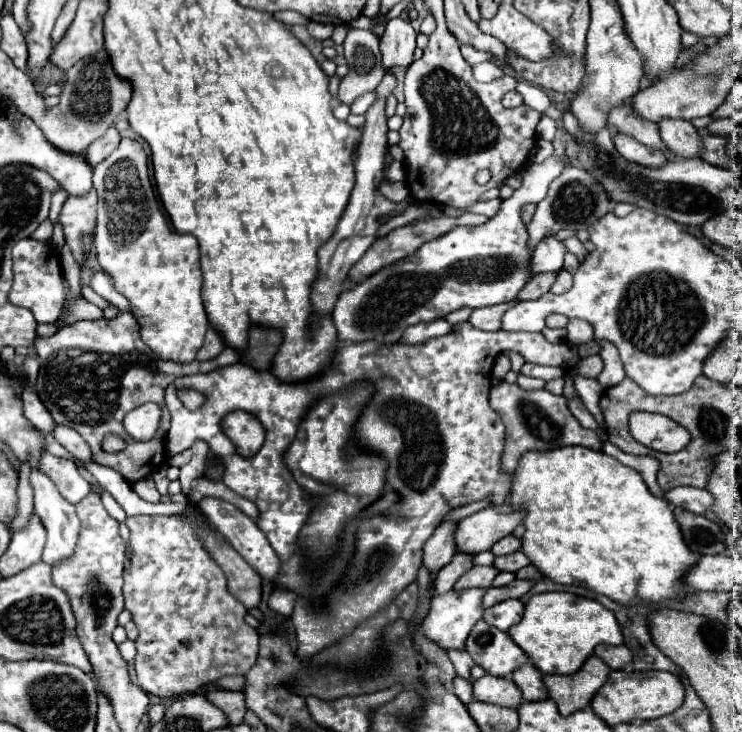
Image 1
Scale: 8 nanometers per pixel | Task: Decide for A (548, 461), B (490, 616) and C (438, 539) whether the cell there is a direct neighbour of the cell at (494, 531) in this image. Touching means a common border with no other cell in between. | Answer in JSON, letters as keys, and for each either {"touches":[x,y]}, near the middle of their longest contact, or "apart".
{"A":{"touches":[517,509]},"B":"apart","C":{"touches":[454,538]}}

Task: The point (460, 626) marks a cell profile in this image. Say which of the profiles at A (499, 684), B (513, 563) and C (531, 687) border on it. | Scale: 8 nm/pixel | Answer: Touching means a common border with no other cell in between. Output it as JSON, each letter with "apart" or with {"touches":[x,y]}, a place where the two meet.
{"A":"apart","B":"apart","C":"apart"}

